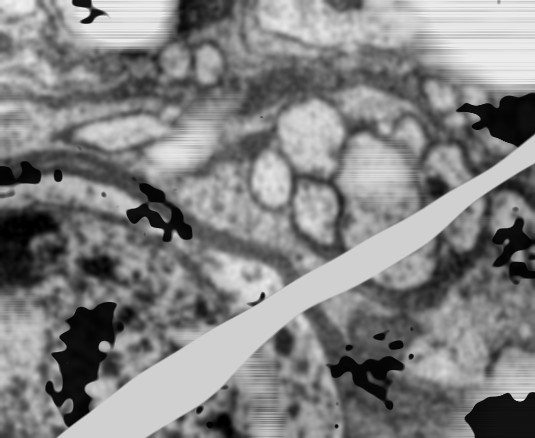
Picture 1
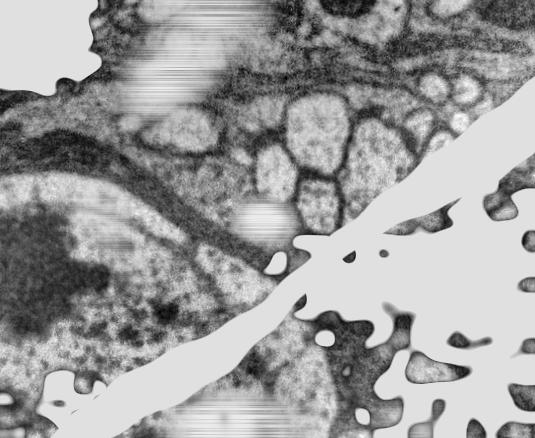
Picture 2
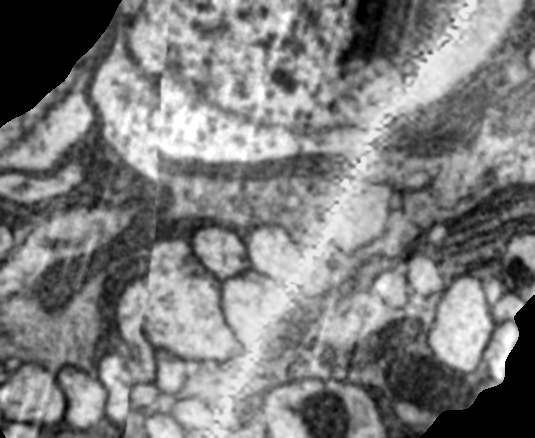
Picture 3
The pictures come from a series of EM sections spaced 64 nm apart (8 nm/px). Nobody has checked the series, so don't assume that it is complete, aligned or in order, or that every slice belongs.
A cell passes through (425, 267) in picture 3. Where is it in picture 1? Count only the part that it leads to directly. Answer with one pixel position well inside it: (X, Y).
(176, 60)

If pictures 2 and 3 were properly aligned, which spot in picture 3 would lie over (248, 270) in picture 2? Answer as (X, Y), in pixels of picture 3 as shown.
(238, 156)

